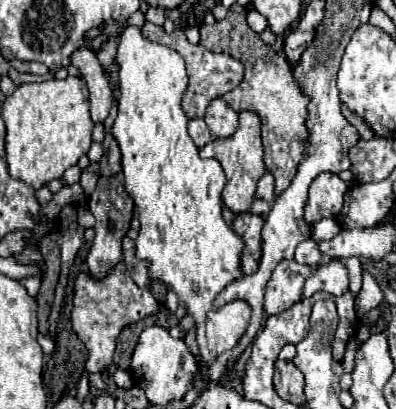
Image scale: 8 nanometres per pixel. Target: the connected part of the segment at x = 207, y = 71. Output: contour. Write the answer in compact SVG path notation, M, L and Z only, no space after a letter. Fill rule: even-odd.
M146 22L146 24L142 26L142 34L144 34L148 40L152 40L152 42L158 42L158 44L164 44L164 46L174 48L174 50L184 58L190 84L188 84L186 94L184 94L184 98L182 98L182 108L184 108L184 112L186 112L188 118L204 118L206 106L208 106L214 98L218 98L218 96L230 92L232 88L236 88L236 86L240 84L240 80L242 80L242 74L244 74L244 72L240 72L240 68L244 68L244 66L242 66L236 58L232 58L232 56L228 56L228 54L210 52L210 50L206 50L204 46L200 46L200 44L196 44L196 46L190 44L190 42L186 40L182 28L176 28L174 32L168 34L162 26L156 26L156 24Z

